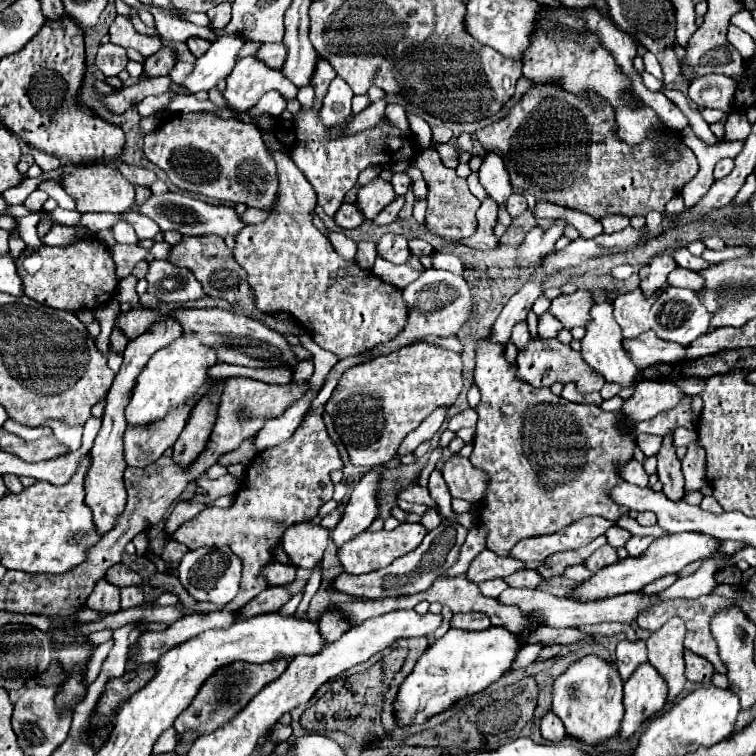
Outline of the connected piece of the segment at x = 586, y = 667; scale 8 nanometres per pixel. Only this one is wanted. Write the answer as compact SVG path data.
M586 655L556 679L552 711L562 719L570 737L586 745L600 745L620 731L620 721L624 715L622 685L624 683L612 663L606 663L596 655Z

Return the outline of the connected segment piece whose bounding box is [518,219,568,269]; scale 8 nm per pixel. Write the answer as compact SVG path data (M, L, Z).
M556 219L550 229L532 227L528 231L524 243L520 243L520 247L518 247L518 263L520 263L520 269L534 267L534 263L538 263L542 259L542 253L552 251L554 249L554 243L562 237L566 225L568 223L564 219Z

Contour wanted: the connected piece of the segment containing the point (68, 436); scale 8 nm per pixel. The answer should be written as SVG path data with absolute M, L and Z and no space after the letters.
M46 419L44 423L46 427L52 429L52 433L56 435L58 441L66 443L70 451L78 449L80 447L80 439L82 439L82 425L68 425L60 419Z

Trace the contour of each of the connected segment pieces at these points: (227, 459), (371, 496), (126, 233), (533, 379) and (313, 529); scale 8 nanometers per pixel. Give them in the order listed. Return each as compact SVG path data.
M252 437L252 439L246 439L246 441L240 445L240 449L222 455L218 463L220 463L220 465L232 465L232 463L248 465L248 463L254 459L254 455L256 455L256 451L254 451L254 437Z
M374 467L354 487L352 497L346 505L346 513L332 531L332 541L336 543L336 547L342 547L346 541L354 539L358 533L368 529L370 523L378 517L378 503L376 503L376 489L380 483L378 473L380 467Z
M118 221L116 225L110 227L110 231L118 243L138 243L138 237L136 237L132 225L126 221Z
M532 339L528 343L526 351L518 353L518 369L516 377L532 387L552 387L554 383L576 383L580 393L600 391L604 385L604 377L590 369L590 365L582 359L578 351L574 351L570 345L562 345L558 339Z
M296 523L288 527L282 539L282 547L296 567L312 569L322 559L330 537L330 529L312 523Z

